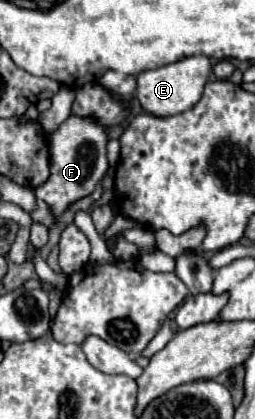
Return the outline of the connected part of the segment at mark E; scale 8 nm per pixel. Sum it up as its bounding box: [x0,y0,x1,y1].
[135,56,211,116]

